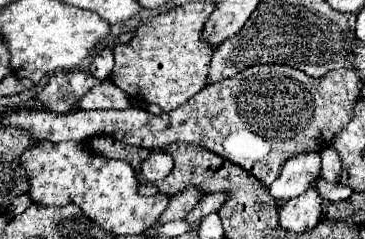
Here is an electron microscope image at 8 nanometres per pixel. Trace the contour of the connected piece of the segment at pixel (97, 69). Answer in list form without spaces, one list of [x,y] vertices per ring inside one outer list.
[[[103,49],[99,55],[93,57],[93,61],[89,63],[89,71],[93,77],[97,79],[107,79],[109,73],[113,69],[113,49]]]

